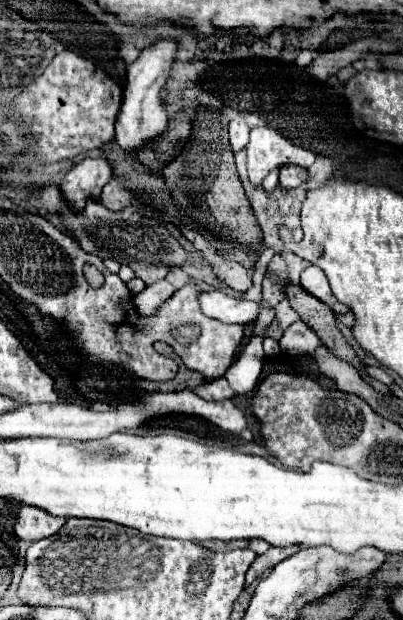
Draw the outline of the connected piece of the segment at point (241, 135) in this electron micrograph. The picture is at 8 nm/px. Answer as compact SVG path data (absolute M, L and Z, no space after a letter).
M238 116L238 122L230 122L228 130L230 130L230 146L232 146L234 152L240 150L240 148L244 148L248 144L248 132L250 132L250 128L246 126L246 122L244 122L242 116Z

